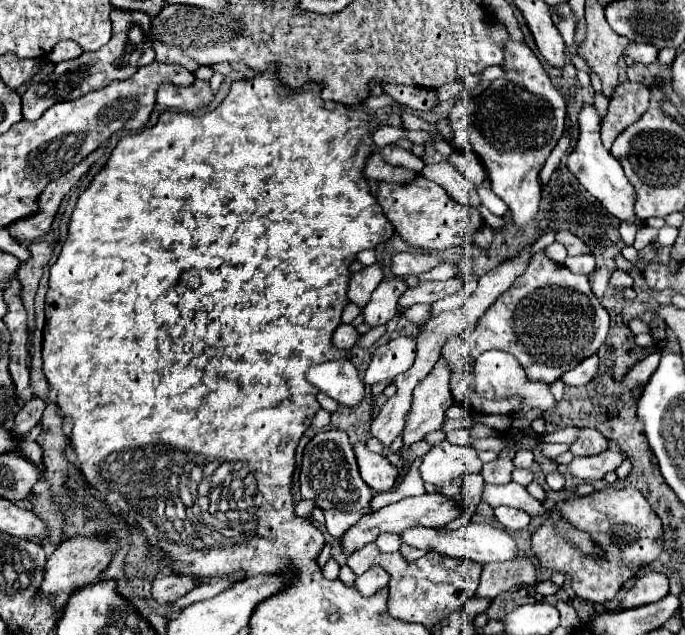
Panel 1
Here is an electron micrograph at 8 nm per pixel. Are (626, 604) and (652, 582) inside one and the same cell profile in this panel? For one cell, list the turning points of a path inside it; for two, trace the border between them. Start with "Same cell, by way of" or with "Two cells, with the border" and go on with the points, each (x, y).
Same cell, by way of (645, 597)

